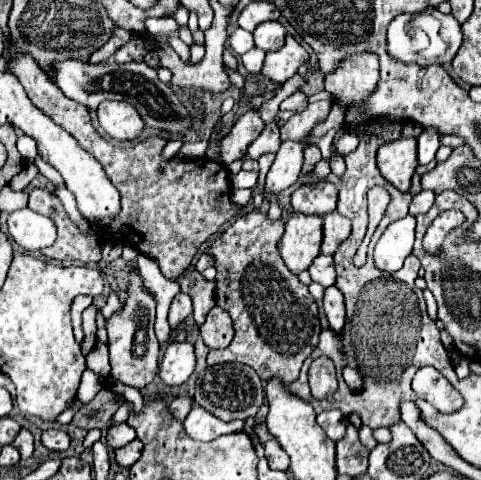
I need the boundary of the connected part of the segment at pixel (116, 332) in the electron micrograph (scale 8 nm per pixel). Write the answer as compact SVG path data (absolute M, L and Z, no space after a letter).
M130 267L130 285L126 289L126 301L122 303L122 309L112 313L106 319L106 331L108 331L108 349L110 349L110 377L118 383L142 389L152 381L152 377L158 371L158 357L160 347L154 335L154 317L156 317L156 297L146 291L144 279L138 269Z

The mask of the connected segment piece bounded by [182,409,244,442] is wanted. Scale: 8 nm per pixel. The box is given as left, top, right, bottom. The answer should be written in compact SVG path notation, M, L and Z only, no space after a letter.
M192 409L188 413L188 417L182 421L184 429L188 436L192 439L200 440L202 442L210 442L220 435L228 435L228 433L236 433L242 431L244 421L220 421L218 417L214 417L208 411L202 409Z

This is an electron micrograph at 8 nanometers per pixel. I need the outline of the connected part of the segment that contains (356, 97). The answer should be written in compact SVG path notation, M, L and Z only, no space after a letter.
M358 53L356 57L346 57L336 65L332 73L324 79L326 91L338 97L344 107L358 107L374 91L378 83L378 57L374 53Z

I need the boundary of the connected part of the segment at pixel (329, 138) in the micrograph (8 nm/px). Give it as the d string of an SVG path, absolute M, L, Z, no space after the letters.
M339 127L333 128L332 130L328 131L328 133L322 138L320 138L319 141L317 142L317 146L319 147L324 159L330 158L331 144L332 144L334 135L336 134L336 131L338 129Z

